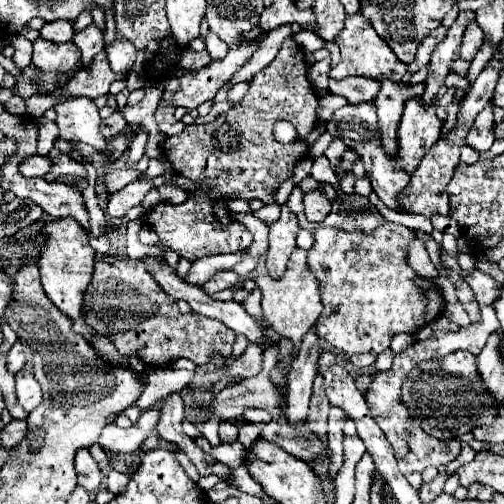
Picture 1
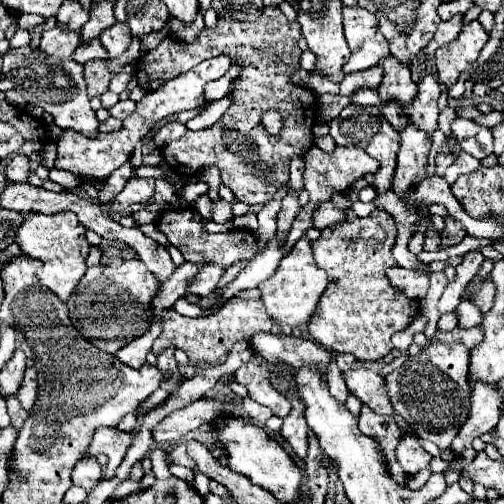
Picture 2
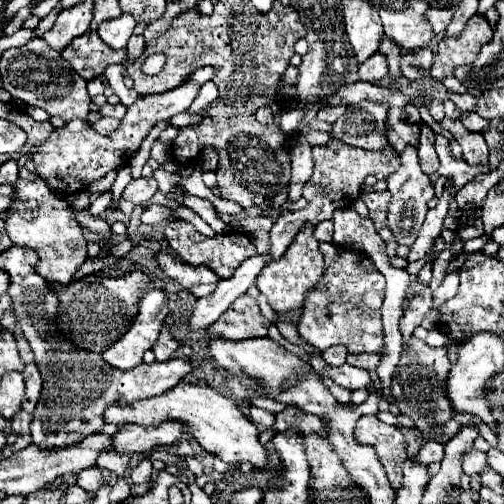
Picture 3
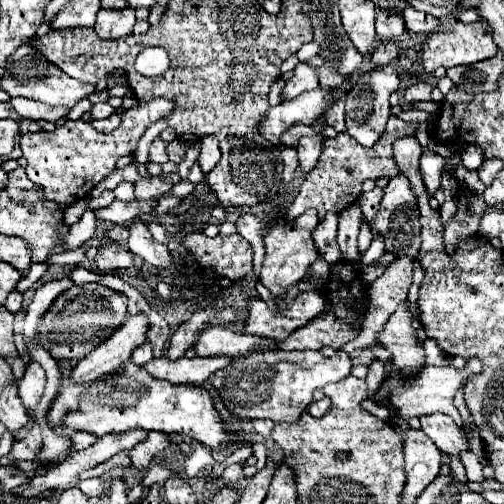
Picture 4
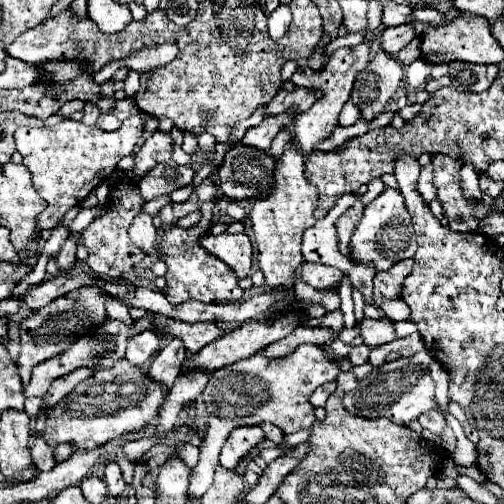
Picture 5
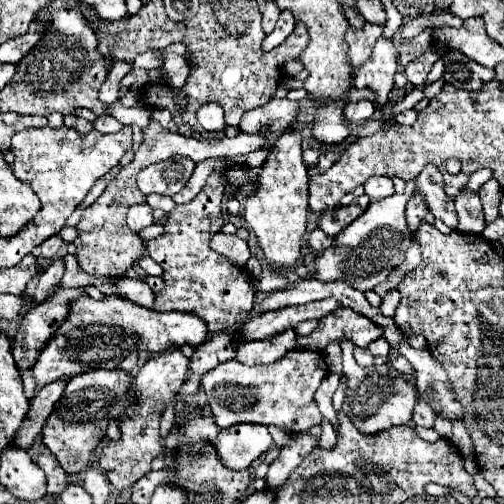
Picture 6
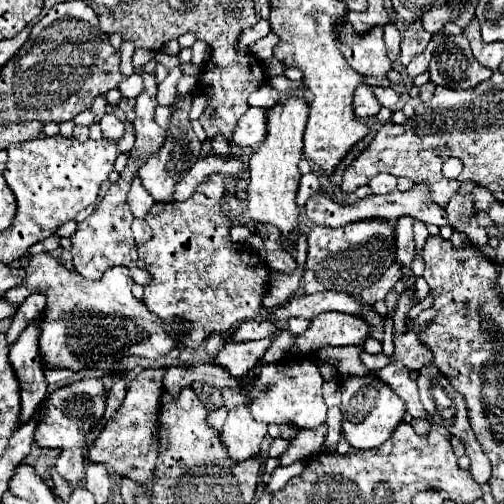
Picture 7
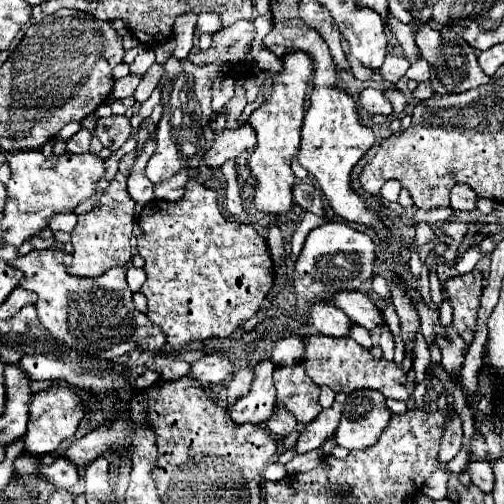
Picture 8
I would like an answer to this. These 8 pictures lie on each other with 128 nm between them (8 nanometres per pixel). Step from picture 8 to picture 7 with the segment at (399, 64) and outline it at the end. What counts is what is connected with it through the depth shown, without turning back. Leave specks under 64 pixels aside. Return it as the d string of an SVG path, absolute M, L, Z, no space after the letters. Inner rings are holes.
M390 22L384 26L386 32L386 48L388 48L388 58L392 64L398 62L398 54L400 54L400 32L398 28Z

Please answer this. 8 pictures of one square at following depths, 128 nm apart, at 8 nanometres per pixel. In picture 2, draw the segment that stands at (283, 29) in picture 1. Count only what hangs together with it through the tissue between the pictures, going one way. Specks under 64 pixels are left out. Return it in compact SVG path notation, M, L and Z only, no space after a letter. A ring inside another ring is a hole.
M232 64L232 68L228 70L226 76L222 76L220 80L216 82L210 82L206 88L204 88L204 94L206 94L206 102L216 102L220 98L224 98L228 92L230 92L230 86L232 82L238 78L240 74L240 68L236 64Z

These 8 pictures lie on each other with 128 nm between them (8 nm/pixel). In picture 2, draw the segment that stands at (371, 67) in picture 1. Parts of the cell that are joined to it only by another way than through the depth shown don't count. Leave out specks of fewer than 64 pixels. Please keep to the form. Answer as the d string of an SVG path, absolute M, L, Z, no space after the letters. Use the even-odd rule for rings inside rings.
M344 6L344 34L352 56L344 66L344 72L356 72L378 64L384 56L390 56L388 40L378 28L378 20L372 12L360 6Z

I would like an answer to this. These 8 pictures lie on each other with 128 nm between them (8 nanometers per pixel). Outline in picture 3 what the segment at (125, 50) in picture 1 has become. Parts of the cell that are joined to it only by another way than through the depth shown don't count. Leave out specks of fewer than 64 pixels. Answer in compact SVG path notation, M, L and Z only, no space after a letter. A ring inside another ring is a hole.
M122 14L122 16L118 16L118 18L112 18L112 20L106 20L104 24L100 24L98 28L96 28L96 32L98 32L98 36L110 46L110 48L124 48L126 46L126 42L128 42L128 38L132 36L132 32L134 32L134 26L136 26L136 22L134 22L134 16L132 14Z

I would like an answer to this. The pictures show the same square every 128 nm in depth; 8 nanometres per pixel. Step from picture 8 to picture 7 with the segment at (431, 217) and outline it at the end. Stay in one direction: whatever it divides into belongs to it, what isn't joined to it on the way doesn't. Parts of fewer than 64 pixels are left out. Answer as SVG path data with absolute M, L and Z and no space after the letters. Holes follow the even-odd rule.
M416 220L414 222L414 242L416 242L416 250L422 252L422 246L426 244L426 238L428 238L428 230L426 230L426 224Z

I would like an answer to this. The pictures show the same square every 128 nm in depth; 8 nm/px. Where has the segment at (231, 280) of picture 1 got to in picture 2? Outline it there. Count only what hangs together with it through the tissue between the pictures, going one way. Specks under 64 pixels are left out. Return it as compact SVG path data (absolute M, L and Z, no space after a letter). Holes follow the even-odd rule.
M216 264L202 266L200 272L188 284L186 294L196 294L196 296L210 296L210 294L214 294L216 284L218 284L222 274L224 274L224 268L220 268Z

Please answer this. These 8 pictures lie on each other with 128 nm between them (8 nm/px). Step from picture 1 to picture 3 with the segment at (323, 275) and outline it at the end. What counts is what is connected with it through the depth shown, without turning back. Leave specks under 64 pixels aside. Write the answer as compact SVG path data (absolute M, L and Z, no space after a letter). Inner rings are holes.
M326 242L320 244L320 252L324 256L324 276L304 298L302 316L296 326L298 336L320 352L328 350L330 346L344 344L352 354L382 354L384 332L380 304L384 300L384 276L376 272L376 266L364 252Z

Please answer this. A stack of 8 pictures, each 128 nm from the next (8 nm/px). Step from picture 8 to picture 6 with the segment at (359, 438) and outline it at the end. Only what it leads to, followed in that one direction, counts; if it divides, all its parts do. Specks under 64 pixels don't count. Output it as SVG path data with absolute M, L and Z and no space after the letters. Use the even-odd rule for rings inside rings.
M348 340L340 342L340 348L344 352L342 376L348 380L348 390L346 390L346 396L344 396L342 412L352 420L352 424L362 434L374 436L374 434L384 432L392 426L400 426L400 424L410 422L416 398L418 398L414 376L408 378L388 364L376 364L376 366L362 368L362 366L356 364L356 360L352 356L352 346L348 344Z

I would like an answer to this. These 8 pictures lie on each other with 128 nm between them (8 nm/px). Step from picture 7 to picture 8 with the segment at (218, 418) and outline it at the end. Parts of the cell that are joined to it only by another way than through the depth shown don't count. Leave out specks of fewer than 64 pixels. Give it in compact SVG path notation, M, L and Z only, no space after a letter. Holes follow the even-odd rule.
M252 366L240 368L240 370L234 374L232 382L228 384L228 410L232 408L232 402L234 402L238 396L242 396L244 392L248 392L248 386L252 386Z

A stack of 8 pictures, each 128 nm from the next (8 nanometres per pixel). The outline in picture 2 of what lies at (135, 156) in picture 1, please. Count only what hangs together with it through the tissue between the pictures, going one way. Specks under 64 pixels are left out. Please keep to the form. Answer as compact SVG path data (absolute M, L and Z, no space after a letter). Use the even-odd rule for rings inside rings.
M126 162L124 166L120 166L116 172L112 172L112 176L106 180L104 188L98 192L96 202L98 204L108 204L112 202L112 198L126 186L126 182L132 178L132 166L130 162Z

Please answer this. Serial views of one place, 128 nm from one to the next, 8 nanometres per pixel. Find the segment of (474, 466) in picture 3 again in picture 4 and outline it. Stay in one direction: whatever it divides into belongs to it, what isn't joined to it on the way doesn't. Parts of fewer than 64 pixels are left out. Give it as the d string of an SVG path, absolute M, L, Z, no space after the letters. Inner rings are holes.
M430 414L422 416L422 430L432 438L432 442L446 454L458 456L460 450L468 448L468 440L462 428L456 428L454 420L444 414Z

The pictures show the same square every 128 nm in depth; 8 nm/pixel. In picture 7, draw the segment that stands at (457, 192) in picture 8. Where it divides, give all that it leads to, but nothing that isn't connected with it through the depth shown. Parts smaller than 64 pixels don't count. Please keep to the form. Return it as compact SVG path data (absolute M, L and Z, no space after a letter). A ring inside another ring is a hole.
M474 188L472 190L472 202L474 202L476 210L484 210L486 212L490 208L490 204L494 202L494 196L484 188Z

